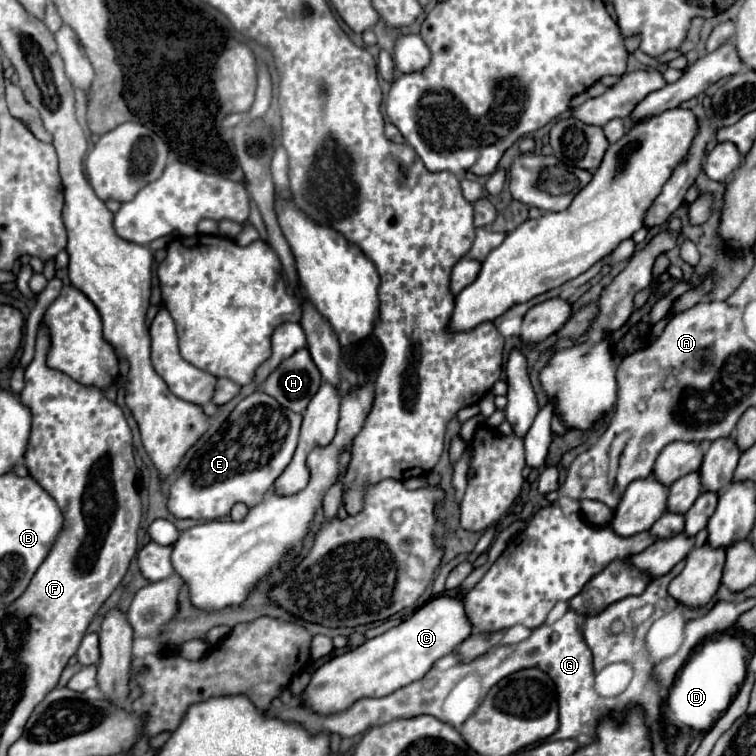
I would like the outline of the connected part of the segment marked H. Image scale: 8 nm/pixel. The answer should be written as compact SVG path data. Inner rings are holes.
M303 347L279 363L279 367L265 379L263 391L275 397L283 407L303 413L321 383L321 373L313 363L309 349Z

